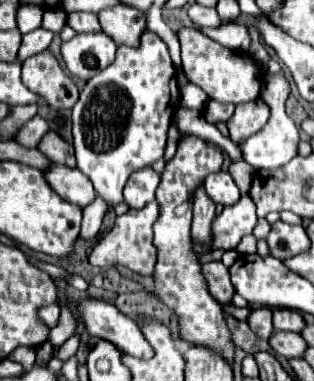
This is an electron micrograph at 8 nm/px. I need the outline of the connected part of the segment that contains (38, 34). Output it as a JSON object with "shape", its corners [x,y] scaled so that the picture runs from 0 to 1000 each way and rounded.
{"shape":[[[127,71],[127,76],[108,76],[108,81],[89,87],[89,92],[76,92],[76,97],[70,97],[64,134],[57,134],[57,160],[70,165],[70,160],[83,160],[89,150],[140,134],[140,129],[159,118],[166,97],[172,97],[172,87],[134,76],[134,71]]]}

